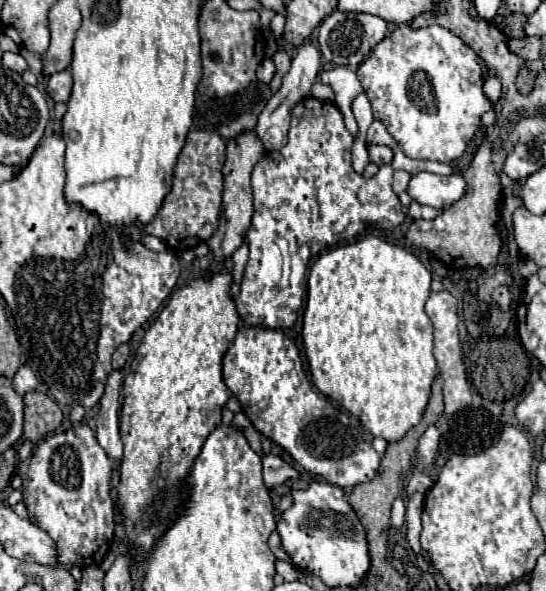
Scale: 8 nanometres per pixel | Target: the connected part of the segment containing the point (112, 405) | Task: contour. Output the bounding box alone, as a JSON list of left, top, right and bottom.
[96,368,124,462]

